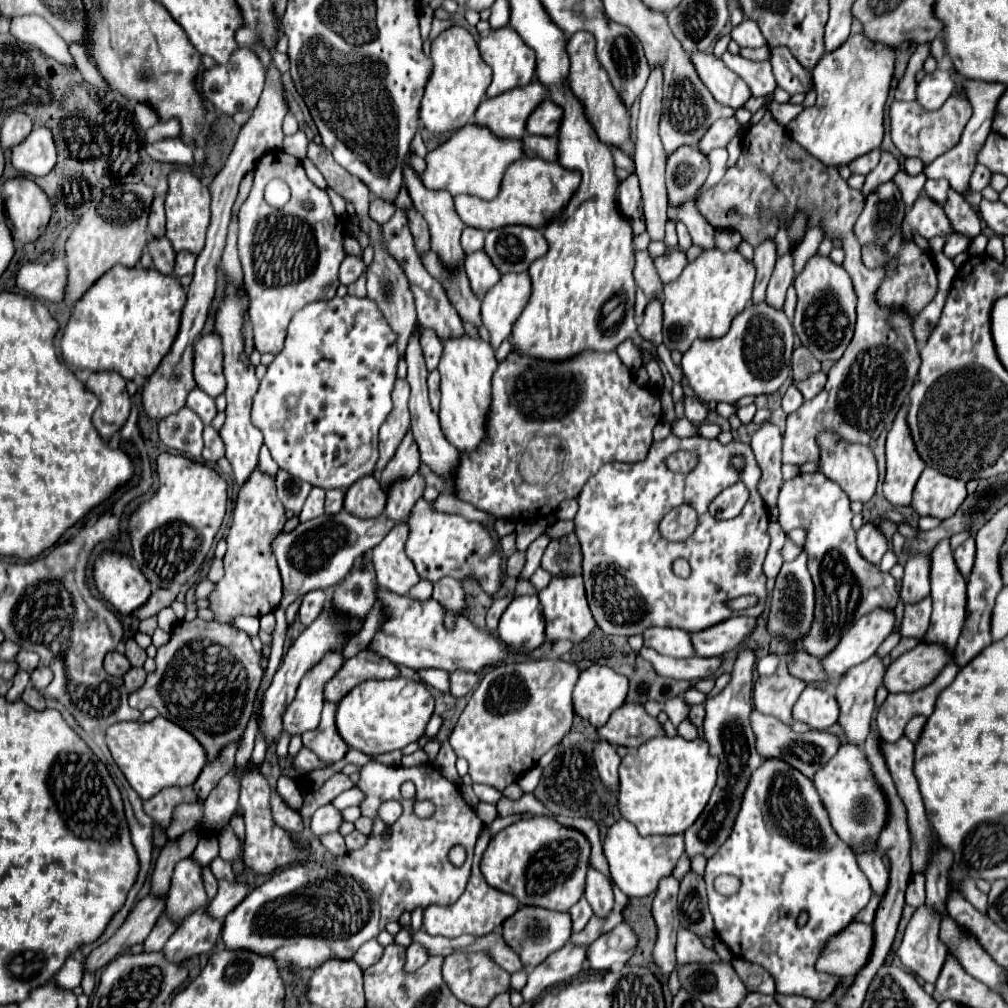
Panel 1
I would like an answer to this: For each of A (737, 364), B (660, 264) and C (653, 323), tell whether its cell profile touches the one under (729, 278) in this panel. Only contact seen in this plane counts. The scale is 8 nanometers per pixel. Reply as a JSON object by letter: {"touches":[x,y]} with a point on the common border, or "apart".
{"A":{"touches":[723,334]},"B":{"touches":[678,275]},"C":{"touches":[661,319]}}

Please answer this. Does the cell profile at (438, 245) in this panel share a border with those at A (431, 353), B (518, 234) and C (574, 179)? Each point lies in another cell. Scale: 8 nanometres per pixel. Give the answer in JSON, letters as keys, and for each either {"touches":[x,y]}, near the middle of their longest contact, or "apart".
{"A":"apart","B":"apart","C":{"touches":[458,214]}}

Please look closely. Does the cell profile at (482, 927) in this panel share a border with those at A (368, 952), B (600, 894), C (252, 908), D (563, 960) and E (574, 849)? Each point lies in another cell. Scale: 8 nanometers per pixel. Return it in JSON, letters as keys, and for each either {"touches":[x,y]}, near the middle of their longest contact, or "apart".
{"A":"apart","B":"apart","C":{"touches":[468,877]},"D":"apart","E":{"touches":[491,884]}}

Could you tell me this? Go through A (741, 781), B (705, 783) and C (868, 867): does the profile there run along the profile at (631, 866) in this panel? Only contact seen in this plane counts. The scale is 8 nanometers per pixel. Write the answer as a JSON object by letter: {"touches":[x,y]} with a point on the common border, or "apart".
{"A":{"touches":[684,844]},"B":{"touches":[648,835]},"C":"apart"}

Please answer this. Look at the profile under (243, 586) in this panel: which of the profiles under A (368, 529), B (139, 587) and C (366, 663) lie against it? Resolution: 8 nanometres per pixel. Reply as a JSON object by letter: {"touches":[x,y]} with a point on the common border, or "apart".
{"A":{"touches":[277,566]},"B":"apart","C":"apart"}

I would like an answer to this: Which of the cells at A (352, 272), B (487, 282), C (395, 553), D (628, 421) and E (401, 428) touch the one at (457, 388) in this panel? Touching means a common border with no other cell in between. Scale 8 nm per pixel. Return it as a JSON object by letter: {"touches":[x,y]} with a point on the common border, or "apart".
{"A":"apart","B":"apart","C":"apart","D":{"touches":[486,413]},"E":"apart"}

